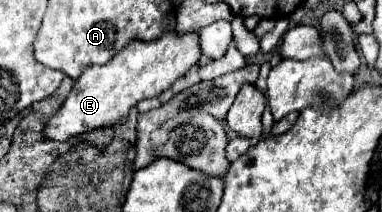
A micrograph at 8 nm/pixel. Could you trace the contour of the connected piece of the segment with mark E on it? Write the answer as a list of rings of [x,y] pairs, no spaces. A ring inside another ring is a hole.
[[[167,32],[153,42],[131,42],[111,62],[103,66],[89,66],[81,72],[63,106],[43,128],[43,136],[49,140],[67,140],[97,128],[113,128],[115,124],[123,124],[133,106],[145,98],[157,98],[173,86],[173,82],[181,78],[181,74],[185,74],[199,56],[199,32],[185,36]]]

